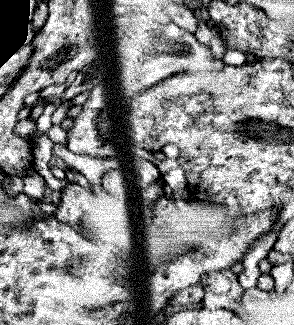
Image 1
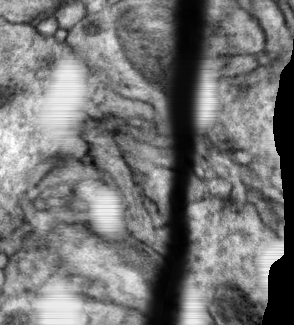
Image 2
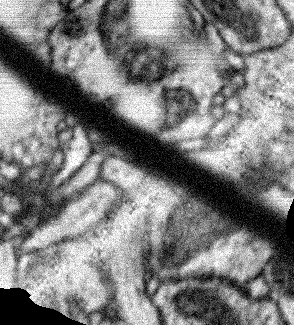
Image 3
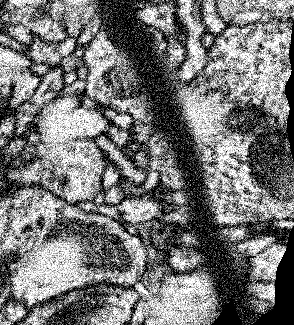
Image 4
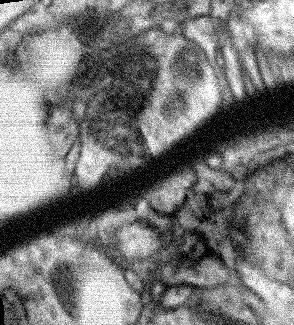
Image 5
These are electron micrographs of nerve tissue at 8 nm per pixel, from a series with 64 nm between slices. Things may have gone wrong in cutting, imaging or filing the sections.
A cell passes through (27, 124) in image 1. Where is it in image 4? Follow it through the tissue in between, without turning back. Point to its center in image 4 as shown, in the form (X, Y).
(27, 85)

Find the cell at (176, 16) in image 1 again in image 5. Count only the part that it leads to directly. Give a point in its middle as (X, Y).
(205, 32)

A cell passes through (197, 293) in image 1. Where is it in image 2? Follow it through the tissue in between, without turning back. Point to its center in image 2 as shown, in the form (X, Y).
(85, 287)

